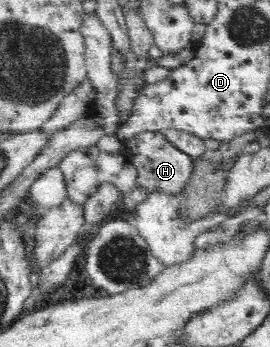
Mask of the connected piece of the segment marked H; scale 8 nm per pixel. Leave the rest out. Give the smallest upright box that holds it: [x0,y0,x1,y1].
[126,131,194,197]

